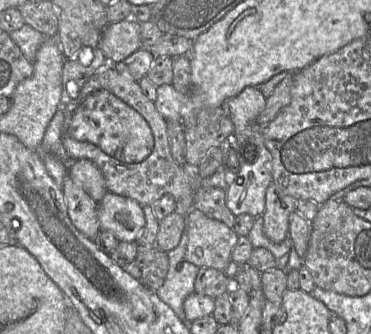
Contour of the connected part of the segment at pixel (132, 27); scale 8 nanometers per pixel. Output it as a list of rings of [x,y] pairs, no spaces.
[[[132,18],[109,24],[103,31],[99,48],[108,63],[118,63],[141,48],[140,23]]]

